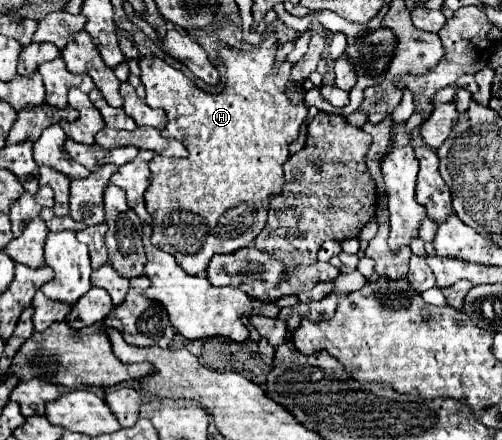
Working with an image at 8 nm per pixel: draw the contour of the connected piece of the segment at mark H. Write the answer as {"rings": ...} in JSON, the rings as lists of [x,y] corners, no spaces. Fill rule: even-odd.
{"rings":[[[270,34],[258,48],[244,54],[234,48],[220,50],[220,58],[226,64],[226,86],[220,94],[202,92],[180,70],[172,68],[162,58],[140,60],[140,80],[146,88],[146,104],[150,108],[162,108],[168,116],[162,136],[182,140],[190,152],[188,158],[156,156],[150,162],[152,182],[144,196],[146,210],[154,218],[152,244],[158,250],[174,256],[186,274],[204,274],[214,254],[232,254],[248,246],[266,224],[268,200],[282,192],[282,166],[290,158],[288,146],[298,138],[298,130],[308,114],[308,108],[304,106],[304,88],[294,86],[290,80],[290,62],[284,62],[278,74],[272,76],[276,48],[278,40],[274,34]],[[174,212],[192,212],[200,218],[186,218],[186,214]]]}

